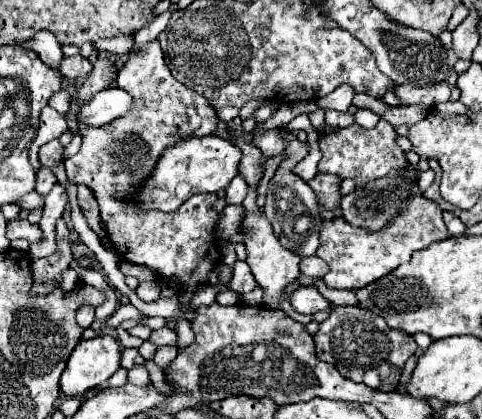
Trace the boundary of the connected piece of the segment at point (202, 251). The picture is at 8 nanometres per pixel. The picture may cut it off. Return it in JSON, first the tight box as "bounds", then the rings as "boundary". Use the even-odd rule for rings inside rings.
{"bounds":[65,41,221,287],"boundary":[[[151,41],[139,51],[131,51],[129,59],[117,73],[117,87],[133,97],[133,107],[119,119],[103,127],[81,127],[81,151],[65,159],[71,183],[87,185],[101,207],[109,243],[113,251],[129,263],[145,265],[157,275],[177,279],[179,287],[201,287],[207,283],[211,269],[221,259],[215,243],[215,223],[219,213],[211,209],[217,201],[213,195],[195,195],[187,199],[175,213],[139,211],[127,201],[139,185],[151,175],[159,155],[171,143],[187,137],[213,135],[217,127],[215,111],[195,91],[183,87],[169,71],[159,41]]]}

